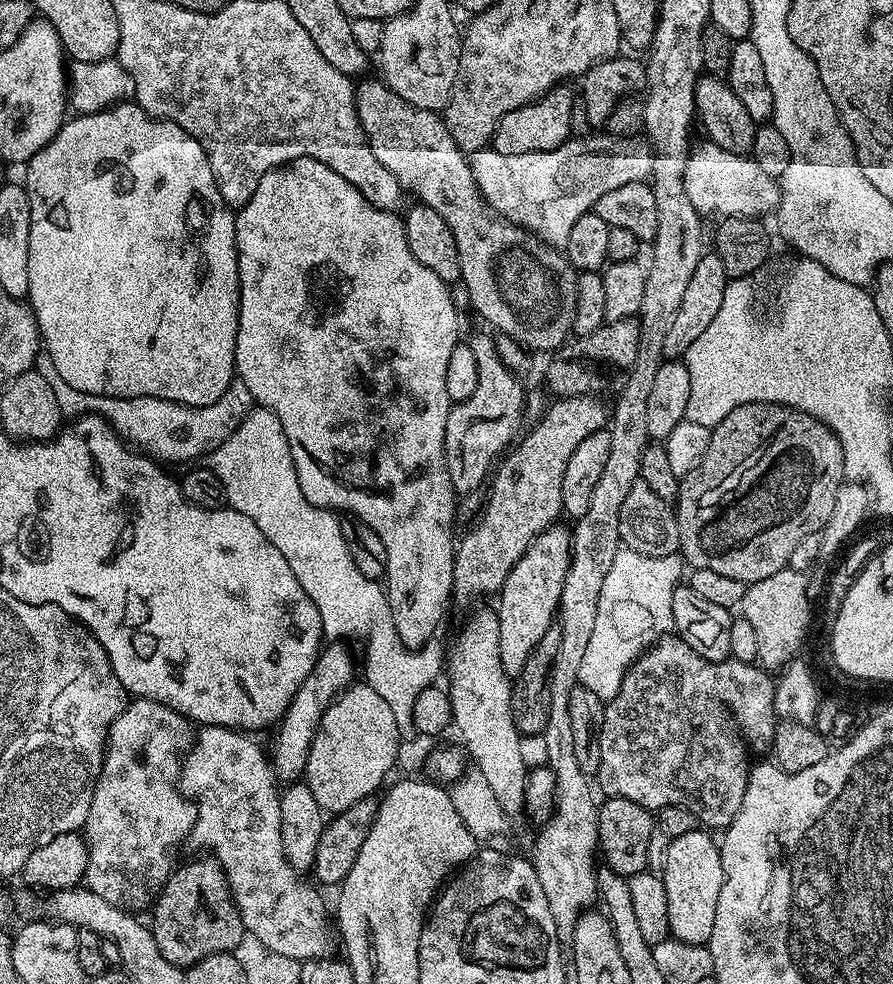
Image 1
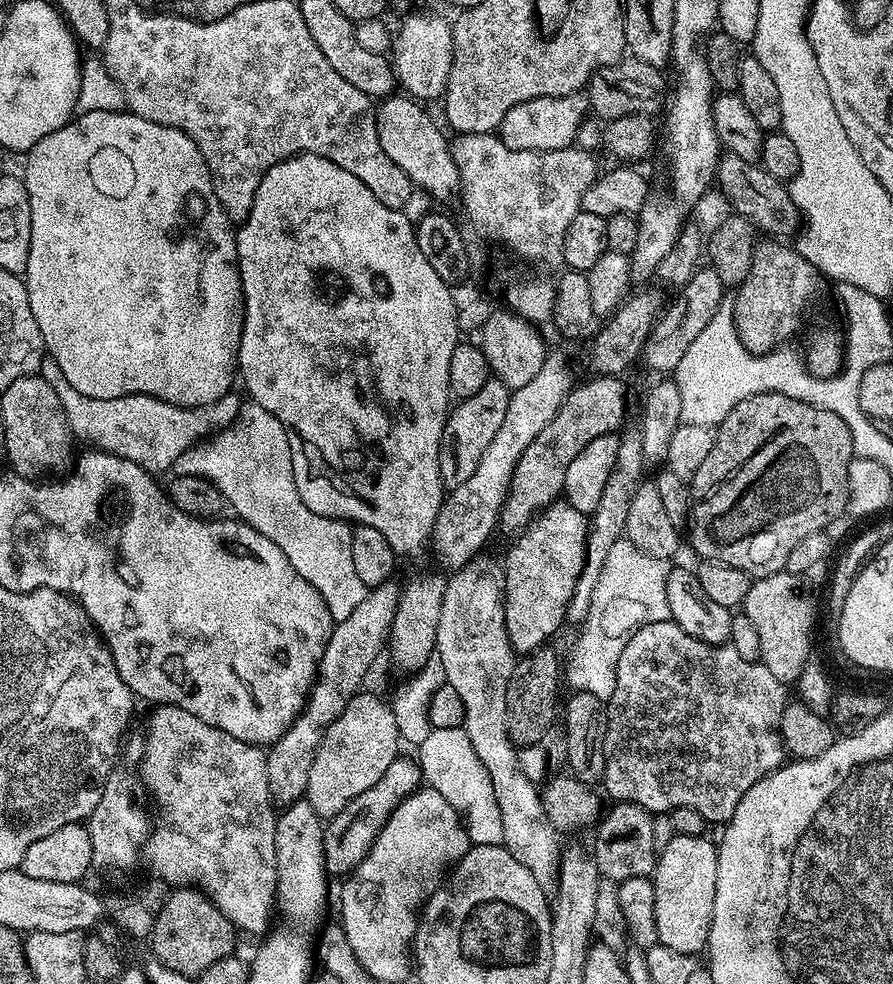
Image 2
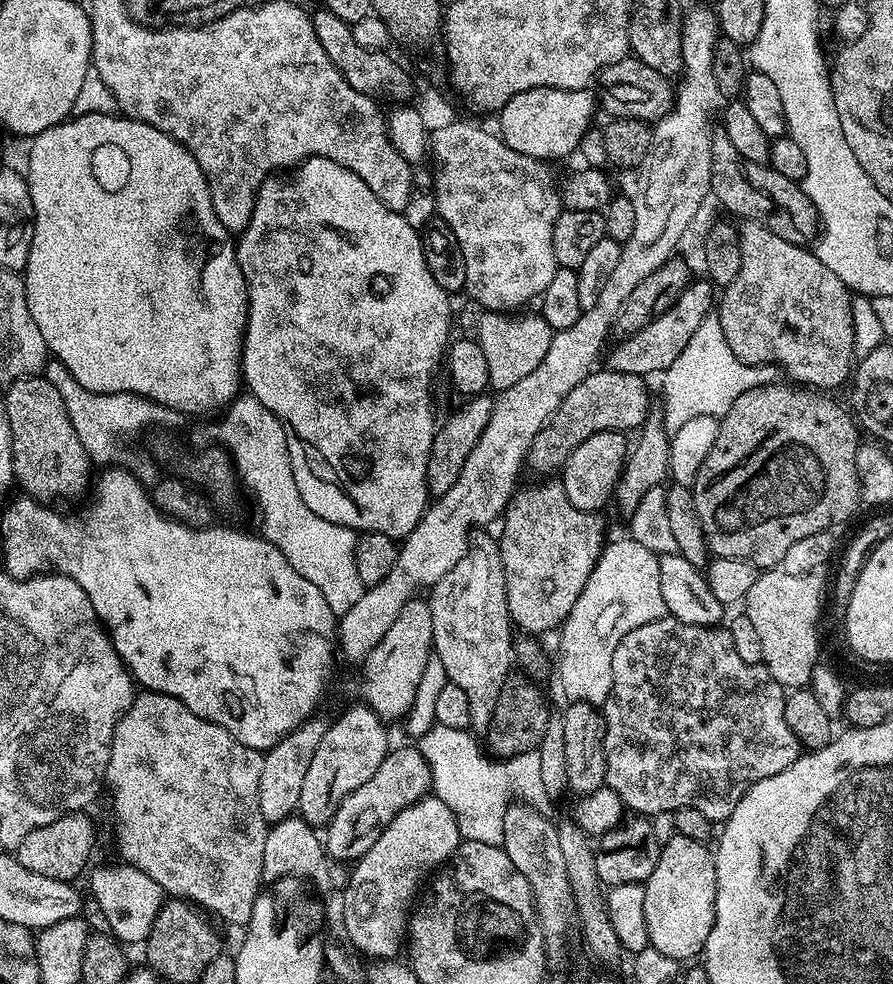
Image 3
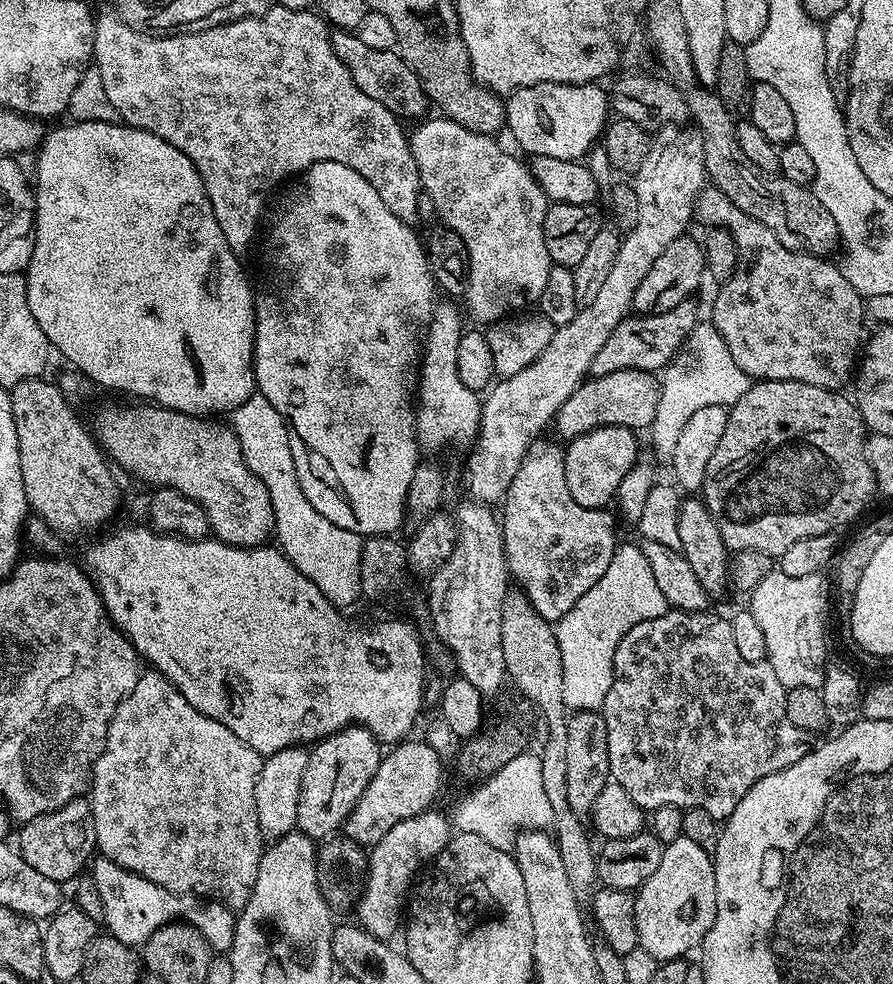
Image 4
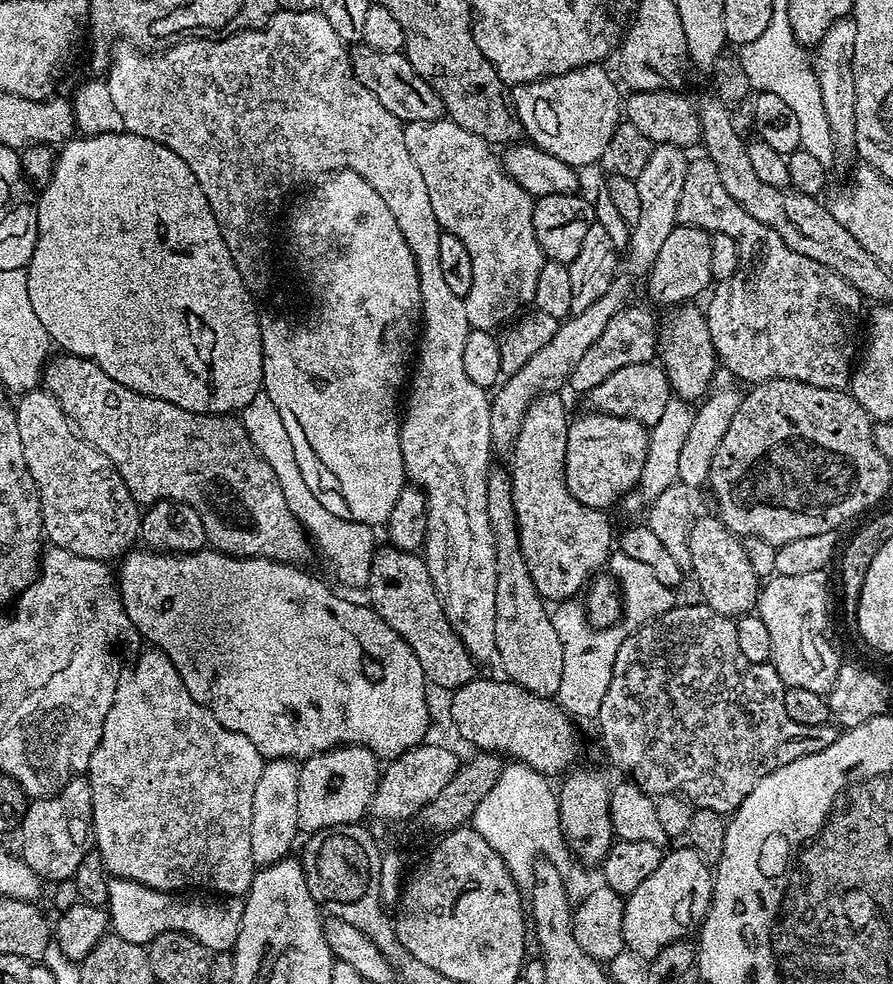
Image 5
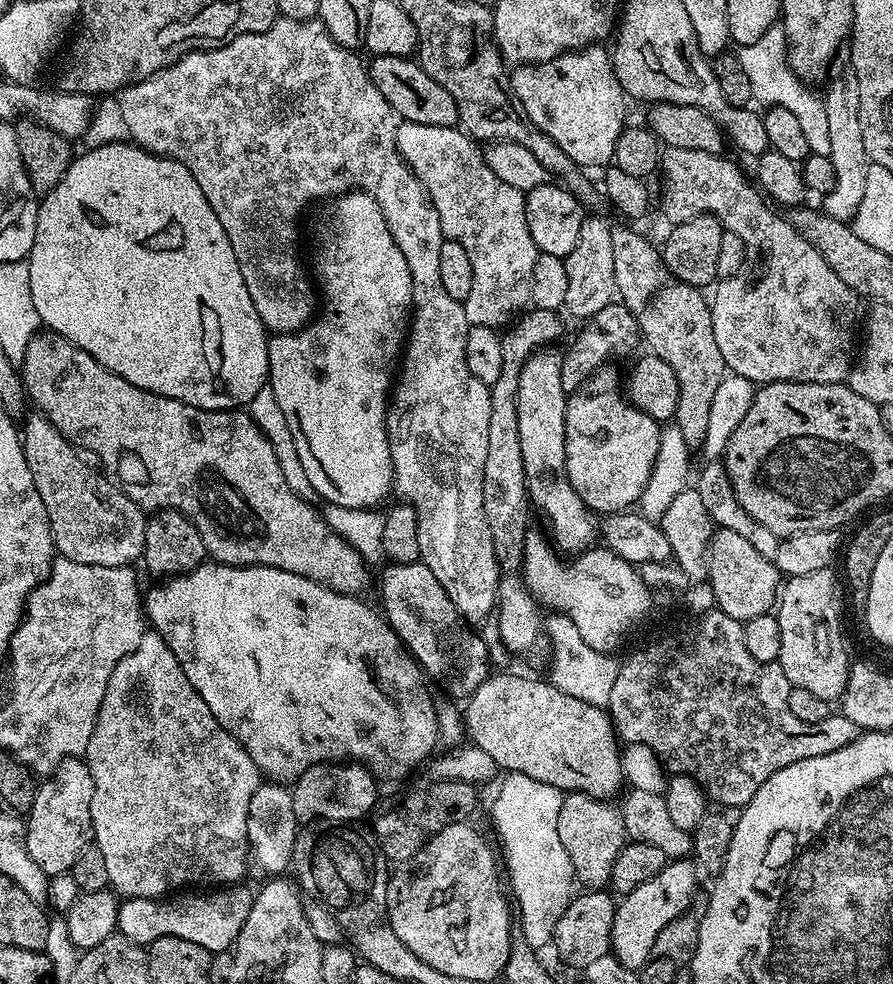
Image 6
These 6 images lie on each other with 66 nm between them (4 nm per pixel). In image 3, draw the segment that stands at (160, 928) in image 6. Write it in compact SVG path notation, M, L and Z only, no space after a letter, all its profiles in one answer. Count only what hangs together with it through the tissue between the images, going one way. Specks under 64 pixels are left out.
M115 862L116 864L100 864L92 872L91 899L101 906L102 914L110 921L111 935L119 940L121 945L143 945L148 939L154 918L163 906L166 893L150 874L138 870L132 864Z

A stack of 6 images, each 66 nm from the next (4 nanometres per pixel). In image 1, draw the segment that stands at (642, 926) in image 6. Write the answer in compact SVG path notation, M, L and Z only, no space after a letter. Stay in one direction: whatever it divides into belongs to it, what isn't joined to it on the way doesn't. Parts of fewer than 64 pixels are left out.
M697 830L670 840L662 873L671 939L691 944L707 945L710 934L714 934L714 914L718 910L718 894L722 894L724 881L719 843L707 835L711 836L707 831Z

